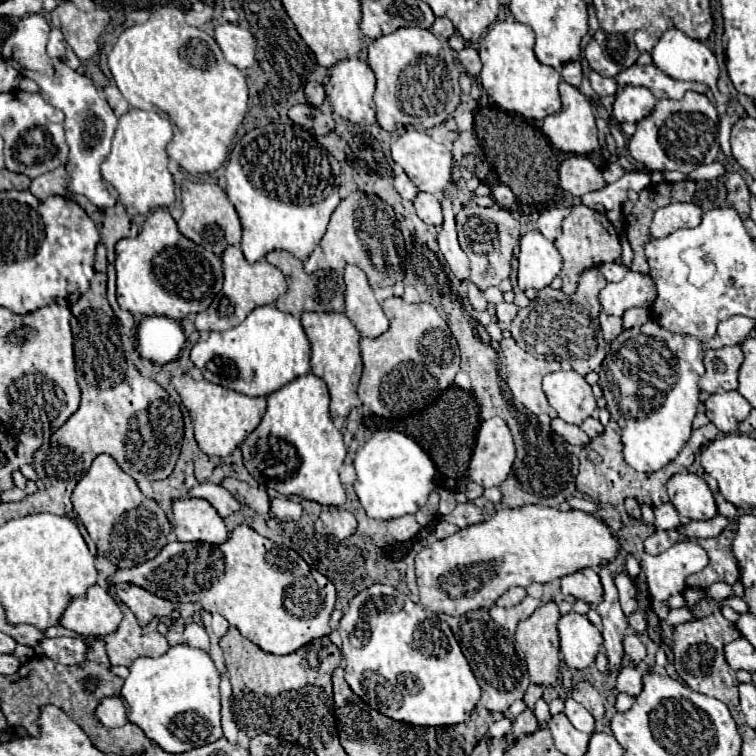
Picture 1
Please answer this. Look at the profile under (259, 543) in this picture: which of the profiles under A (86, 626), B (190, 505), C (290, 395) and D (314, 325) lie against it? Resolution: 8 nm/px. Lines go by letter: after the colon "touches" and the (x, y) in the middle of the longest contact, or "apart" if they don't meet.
A: touches (111, 596)
B: touches (204, 541)
C: apart
D: apart

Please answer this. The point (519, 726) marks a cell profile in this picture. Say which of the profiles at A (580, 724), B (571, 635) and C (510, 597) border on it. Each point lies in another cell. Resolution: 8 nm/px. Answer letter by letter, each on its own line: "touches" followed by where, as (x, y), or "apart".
A: apart
B: apart
C: apart

